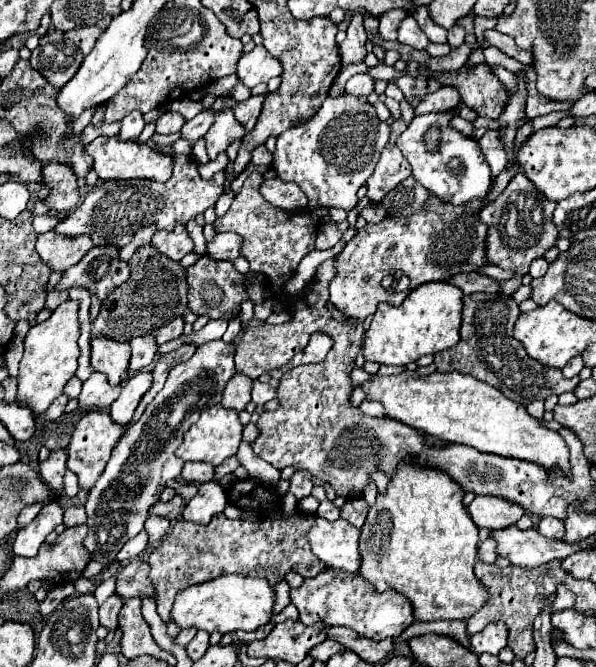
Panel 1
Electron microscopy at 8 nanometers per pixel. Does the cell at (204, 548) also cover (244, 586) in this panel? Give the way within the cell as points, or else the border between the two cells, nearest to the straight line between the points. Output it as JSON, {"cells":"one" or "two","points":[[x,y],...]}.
{"cells":"two","points":[[189,588],[230,574],[244,575],[245,577],[262,577],[274,586]]}

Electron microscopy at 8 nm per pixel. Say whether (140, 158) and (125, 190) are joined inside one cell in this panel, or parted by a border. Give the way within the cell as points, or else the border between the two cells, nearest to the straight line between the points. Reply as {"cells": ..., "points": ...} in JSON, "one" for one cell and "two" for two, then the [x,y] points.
{"cells":"two","points":[[100,182],[104,180],[131,179],[148,179],[158,182],[167,182],[172,175],[174,154]]}

